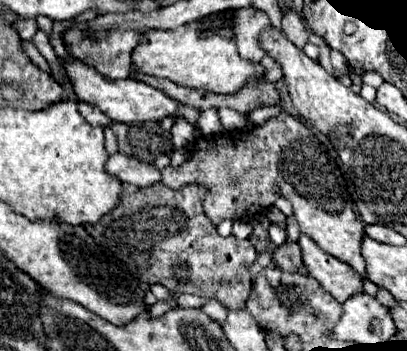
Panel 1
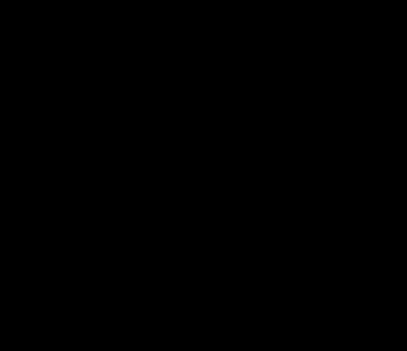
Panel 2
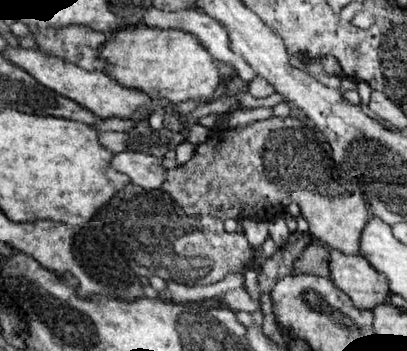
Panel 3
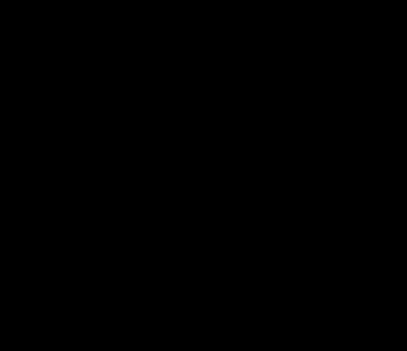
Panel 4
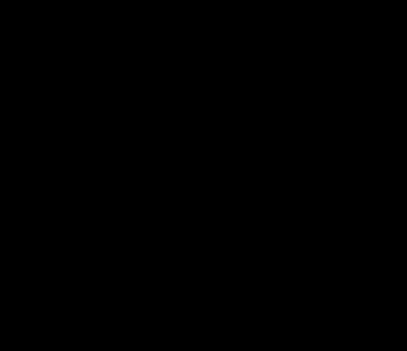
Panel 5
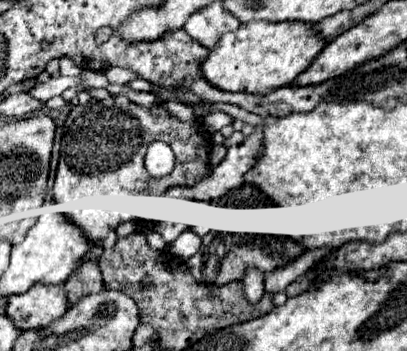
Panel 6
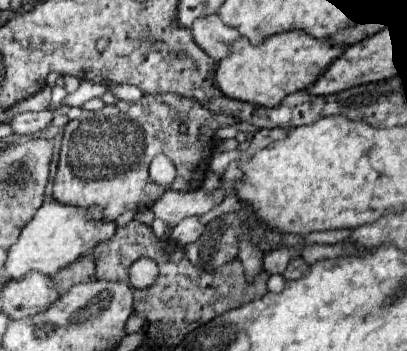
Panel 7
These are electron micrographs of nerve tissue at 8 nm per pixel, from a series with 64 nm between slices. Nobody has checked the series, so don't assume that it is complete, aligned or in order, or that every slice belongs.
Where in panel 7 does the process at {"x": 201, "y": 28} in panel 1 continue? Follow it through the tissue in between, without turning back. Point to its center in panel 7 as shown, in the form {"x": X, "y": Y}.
{"x": 285, "y": 63}

